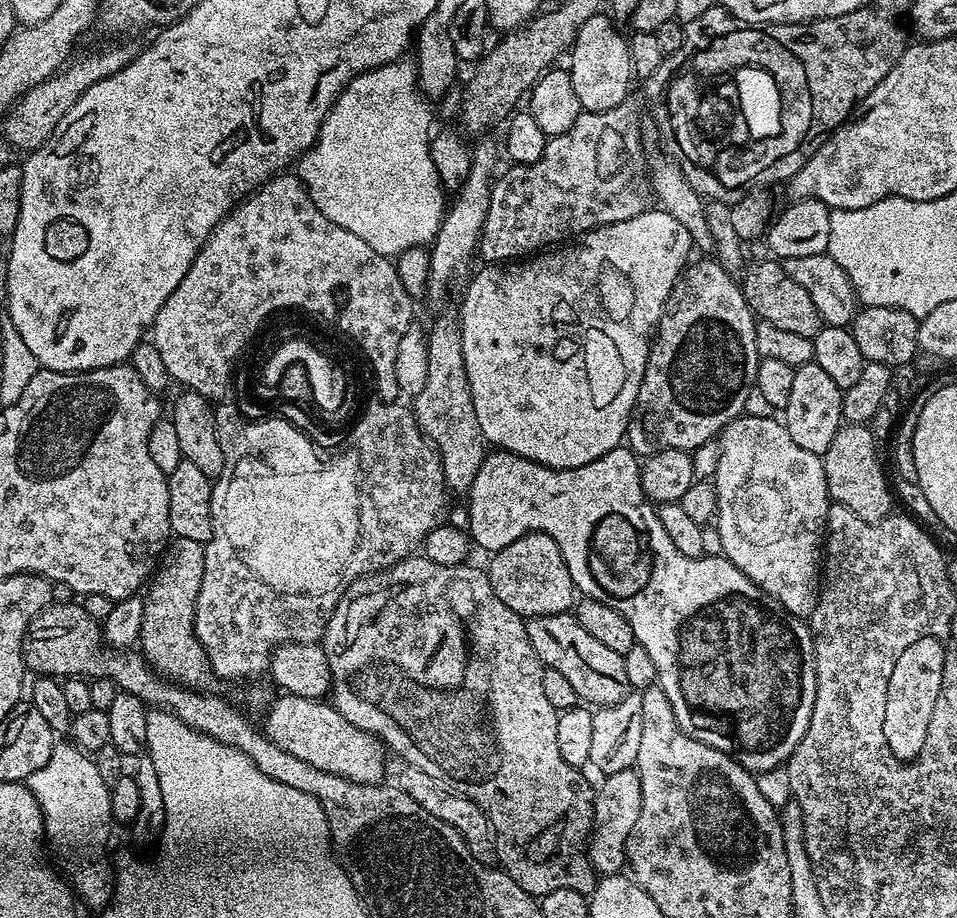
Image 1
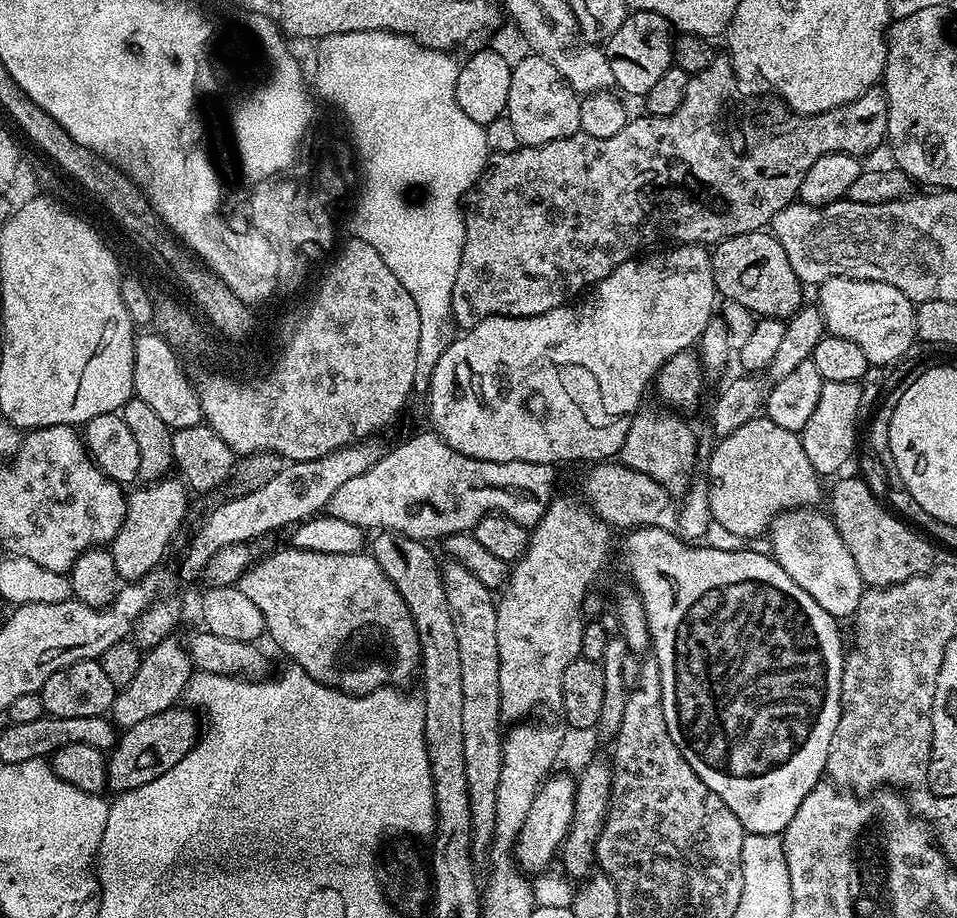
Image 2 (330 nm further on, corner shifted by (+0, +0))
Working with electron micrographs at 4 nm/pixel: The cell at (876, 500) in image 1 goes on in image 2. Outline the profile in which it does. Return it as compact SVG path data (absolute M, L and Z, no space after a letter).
M841 475L835 481L837 484L832 488L830 515L836 523L838 534L842 534L842 542L846 542L846 550L850 550L850 555L854 557L854 566L858 566L858 574L863 578L865 585L868 588L889 588L891 584L901 584L910 578L930 571L934 566L933 541L925 538L911 523L905 522L899 515L893 514L883 504L884 509L880 505L879 498L868 489L866 481L859 480L856 476L843 476Z

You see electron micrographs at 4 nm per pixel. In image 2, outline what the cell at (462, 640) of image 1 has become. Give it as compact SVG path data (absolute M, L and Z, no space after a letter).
M285 546L285 548L278 549L277 552L270 553L269 556L262 557L261 560L259 557L247 572L240 575L238 587L242 590L242 594L246 594L246 598L250 598L250 602L254 602L254 606L258 606L258 610L262 612L267 639L272 639L292 659L289 661L295 667L306 670L306 674L310 674L310 678L314 678L319 684L336 688L339 692L349 692L351 696L364 696L367 692L373 692L379 688L404 686L404 683L415 672L417 675L420 668L420 639L416 633L410 610L406 606L406 602L402 602L402 594L398 594L394 582L390 582L390 578L386 578L382 566L378 566L376 559L367 551L354 554L318 554L314 550L298 550L291 546Z

